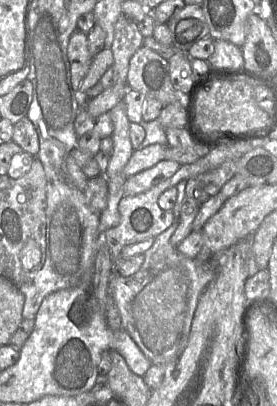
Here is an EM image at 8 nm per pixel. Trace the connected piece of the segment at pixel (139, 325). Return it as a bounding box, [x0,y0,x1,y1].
[110,181,216,365]

